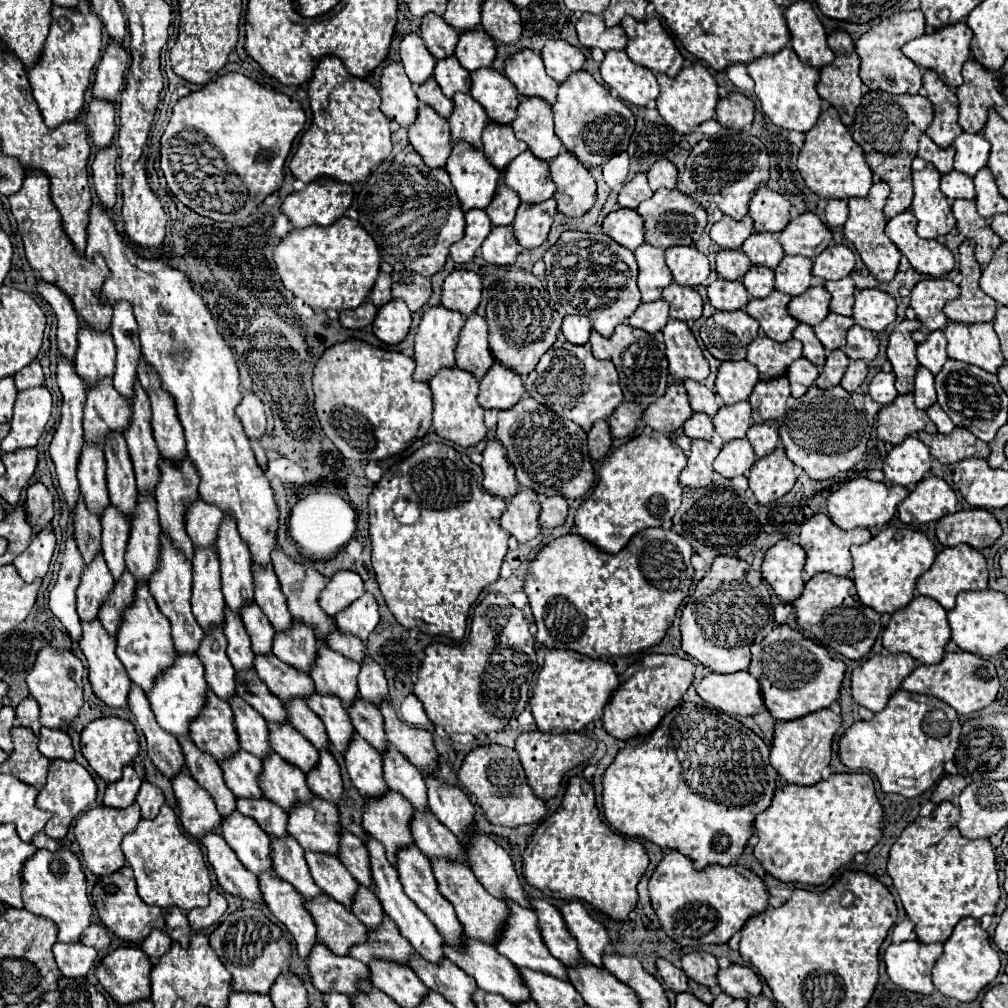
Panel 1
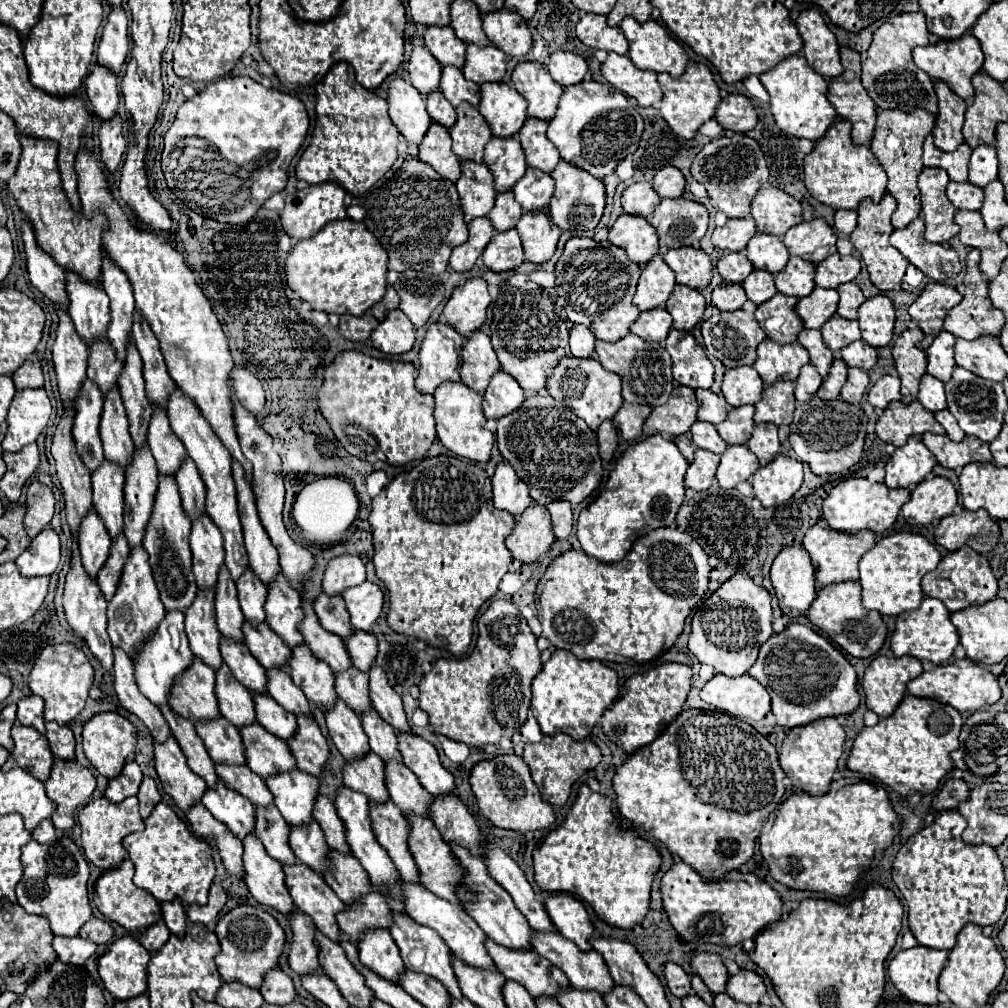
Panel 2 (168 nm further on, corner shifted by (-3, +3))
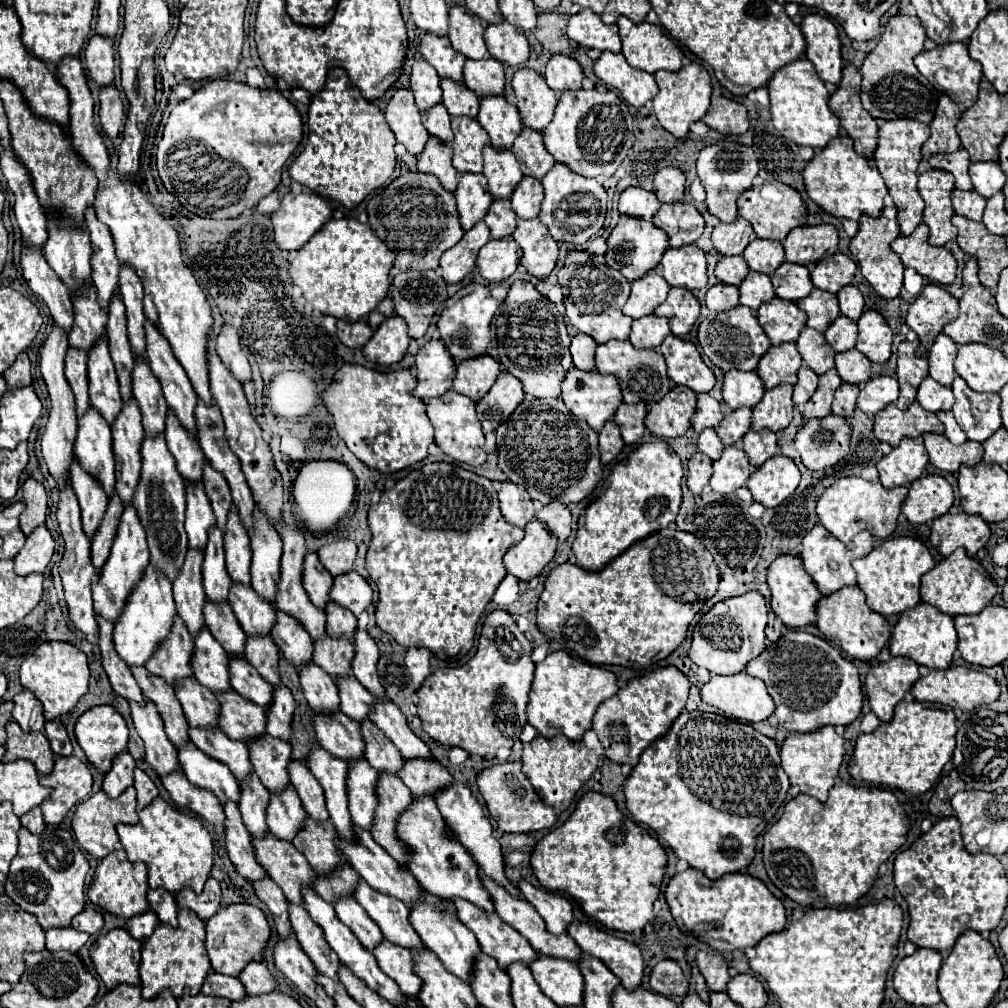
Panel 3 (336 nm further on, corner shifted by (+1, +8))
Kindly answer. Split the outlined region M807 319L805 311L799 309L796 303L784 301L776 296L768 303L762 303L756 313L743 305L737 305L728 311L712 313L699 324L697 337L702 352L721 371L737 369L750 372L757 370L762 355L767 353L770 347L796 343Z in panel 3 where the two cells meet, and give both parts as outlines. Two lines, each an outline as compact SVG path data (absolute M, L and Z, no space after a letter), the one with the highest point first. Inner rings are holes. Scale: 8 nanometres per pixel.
M777 296L768 303L762 303L755 314L772 346L796 343L808 319L805 311L799 309L796 303Z
M737 305L734 309L728 309L720 313L712 313L699 324L697 337L702 352L711 359L711 363L728 372L731 369L739 371L756 371L762 355L767 353L772 343L759 324L757 316L749 307Z

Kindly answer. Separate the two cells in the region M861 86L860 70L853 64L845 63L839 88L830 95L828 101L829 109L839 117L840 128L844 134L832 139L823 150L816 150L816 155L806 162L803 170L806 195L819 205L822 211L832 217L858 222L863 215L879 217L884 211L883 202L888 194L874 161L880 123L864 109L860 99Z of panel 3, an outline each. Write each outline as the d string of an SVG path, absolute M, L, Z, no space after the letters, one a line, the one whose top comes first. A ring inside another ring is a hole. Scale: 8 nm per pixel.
M845 63L839 88L830 95L828 106L839 117L841 131L851 137L855 152L865 158L874 158L880 123L864 109L860 99L861 86L860 70Z
M844 134L835 137L828 147L816 150L811 161L806 162L803 179L806 195L829 216L860 221L861 216L877 218L884 211L885 182L879 174L874 158L865 158L855 152L854 144Z

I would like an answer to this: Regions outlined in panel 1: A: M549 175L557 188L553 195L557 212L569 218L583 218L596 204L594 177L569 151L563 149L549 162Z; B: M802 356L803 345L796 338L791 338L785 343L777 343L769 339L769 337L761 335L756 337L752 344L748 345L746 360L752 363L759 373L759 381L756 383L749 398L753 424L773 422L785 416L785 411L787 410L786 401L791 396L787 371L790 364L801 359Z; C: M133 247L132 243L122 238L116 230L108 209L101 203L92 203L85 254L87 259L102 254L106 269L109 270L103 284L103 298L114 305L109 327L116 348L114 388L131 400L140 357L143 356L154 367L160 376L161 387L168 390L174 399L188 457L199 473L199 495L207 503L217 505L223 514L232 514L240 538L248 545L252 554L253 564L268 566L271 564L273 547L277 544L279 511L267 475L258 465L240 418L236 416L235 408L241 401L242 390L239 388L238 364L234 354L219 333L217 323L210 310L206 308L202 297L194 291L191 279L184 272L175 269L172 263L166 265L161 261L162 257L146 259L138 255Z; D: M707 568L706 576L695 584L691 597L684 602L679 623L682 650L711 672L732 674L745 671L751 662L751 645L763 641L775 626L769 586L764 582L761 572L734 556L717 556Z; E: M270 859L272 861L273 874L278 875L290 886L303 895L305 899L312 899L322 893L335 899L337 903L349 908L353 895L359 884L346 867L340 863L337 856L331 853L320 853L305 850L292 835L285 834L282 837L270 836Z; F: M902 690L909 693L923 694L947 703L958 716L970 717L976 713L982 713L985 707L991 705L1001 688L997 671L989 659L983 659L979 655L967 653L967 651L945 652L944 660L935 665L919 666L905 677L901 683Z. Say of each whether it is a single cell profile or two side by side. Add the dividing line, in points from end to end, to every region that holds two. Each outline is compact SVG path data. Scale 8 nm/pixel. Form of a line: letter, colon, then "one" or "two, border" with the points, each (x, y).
A: one
B: two, border (786, 376), (772, 378), (759, 380)
C: two, border (114, 305), (121, 299), (125, 299), (130, 303), (132, 314), (137, 324), (141, 355)
D: one
E: two, border (304, 849), (304, 862), (315, 885), (322, 892)
F: one

